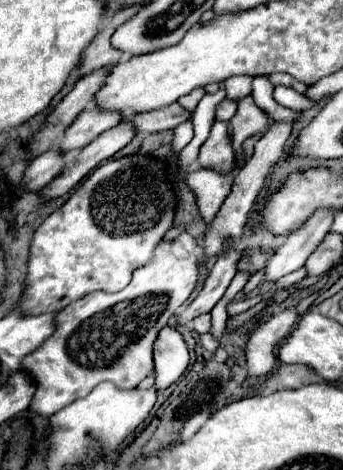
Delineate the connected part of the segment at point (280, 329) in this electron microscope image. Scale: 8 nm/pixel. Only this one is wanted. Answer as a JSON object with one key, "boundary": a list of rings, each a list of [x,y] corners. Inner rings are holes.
{"boundary":[[[285,308],[279,314],[273,314],[269,320],[261,322],[247,340],[245,358],[249,376],[267,376],[275,364],[277,344],[293,330],[299,314],[297,308]]]}

